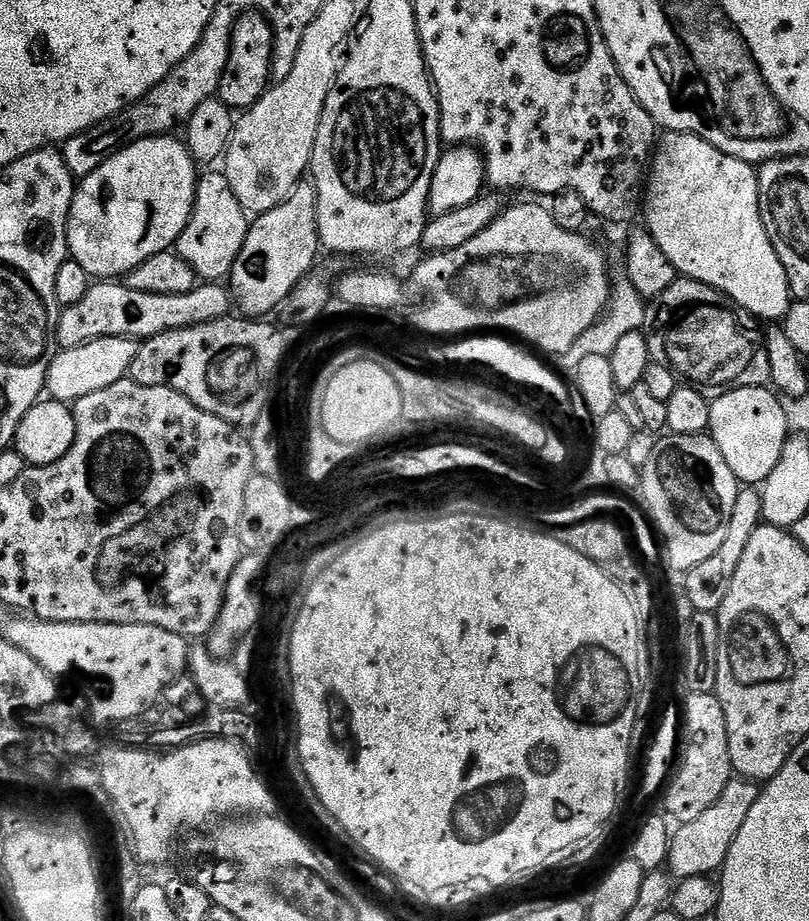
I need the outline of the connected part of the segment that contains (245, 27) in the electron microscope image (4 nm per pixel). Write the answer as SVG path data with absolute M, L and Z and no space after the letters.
M248 10L232 28L232 49L228 52L228 65L223 65L220 76L219 99L233 110L247 110L254 107L270 87L268 76L273 75L272 46L274 33L268 17L256 10Z

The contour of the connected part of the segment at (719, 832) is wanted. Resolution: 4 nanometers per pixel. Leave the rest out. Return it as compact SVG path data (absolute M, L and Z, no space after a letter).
M734 778L722 790L722 798L706 814L694 818L694 822L686 822L675 829L672 845L668 851L667 871L677 881L695 876L712 876L723 869L726 854L730 854L730 846L734 846L734 838L738 838L738 830L742 830L754 802L758 802L761 785L751 780Z

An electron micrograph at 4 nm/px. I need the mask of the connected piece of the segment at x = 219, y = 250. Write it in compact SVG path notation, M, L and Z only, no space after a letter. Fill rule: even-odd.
M223 171L208 172L199 177L196 186L196 205L186 230L174 248L195 269L197 277L208 282L220 282L231 273L234 262L246 242L250 227L249 213L238 202L230 182ZM224 276L224 277L223 277Z

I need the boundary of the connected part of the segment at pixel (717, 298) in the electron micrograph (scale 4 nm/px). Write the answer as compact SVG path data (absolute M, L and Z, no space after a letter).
M678 278L660 295L658 304L660 313L656 316L656 328L660 331L660 344L664 347L663 359L681 381L705 389L716 388L715 390L759 388L771 381L770 358L765 341L740 325L740 320L736 317L737 309L723 292L697 280Z

